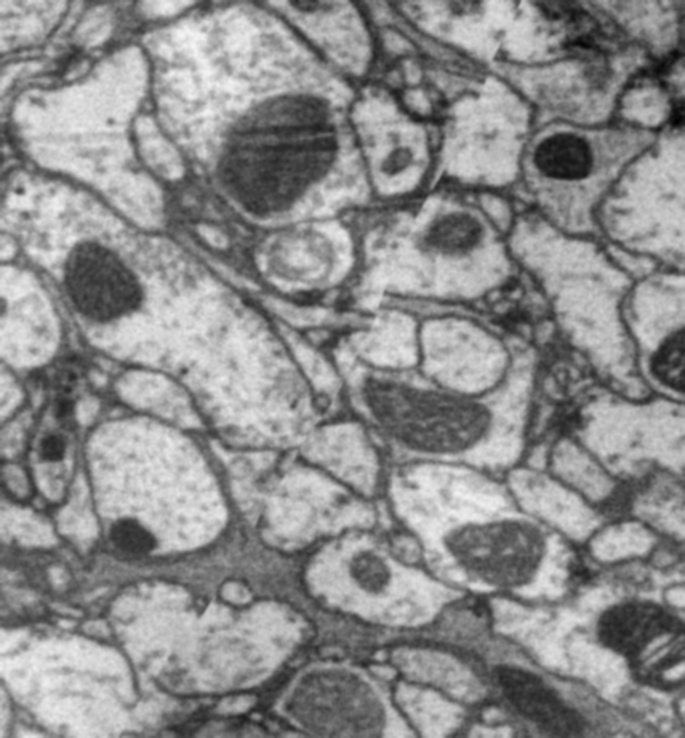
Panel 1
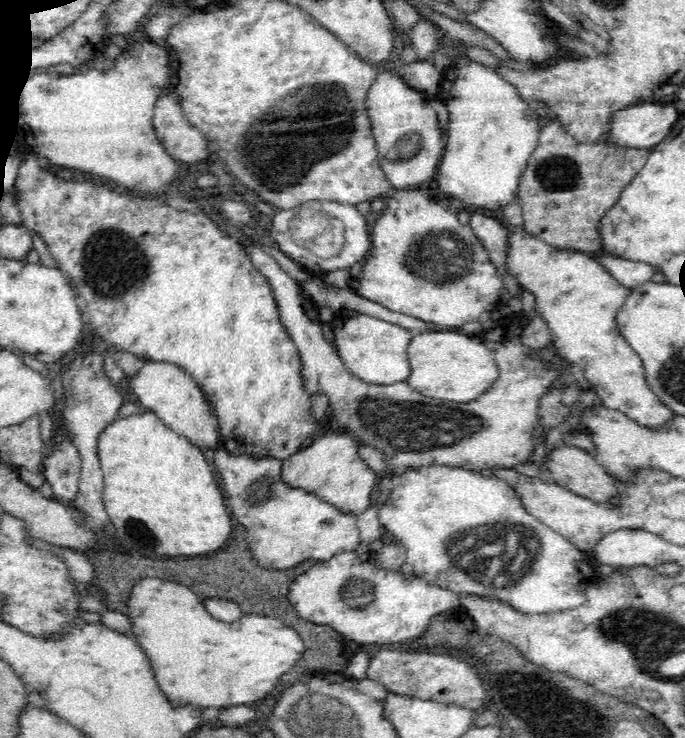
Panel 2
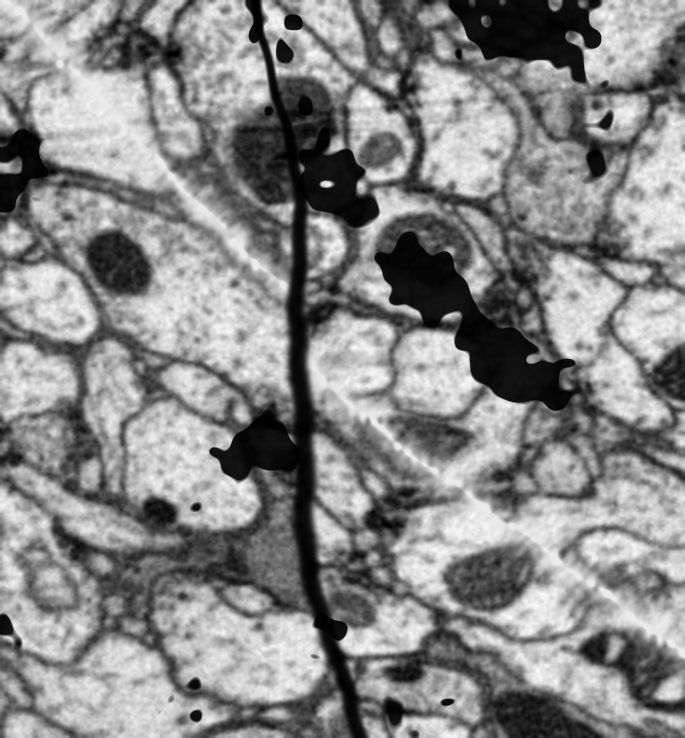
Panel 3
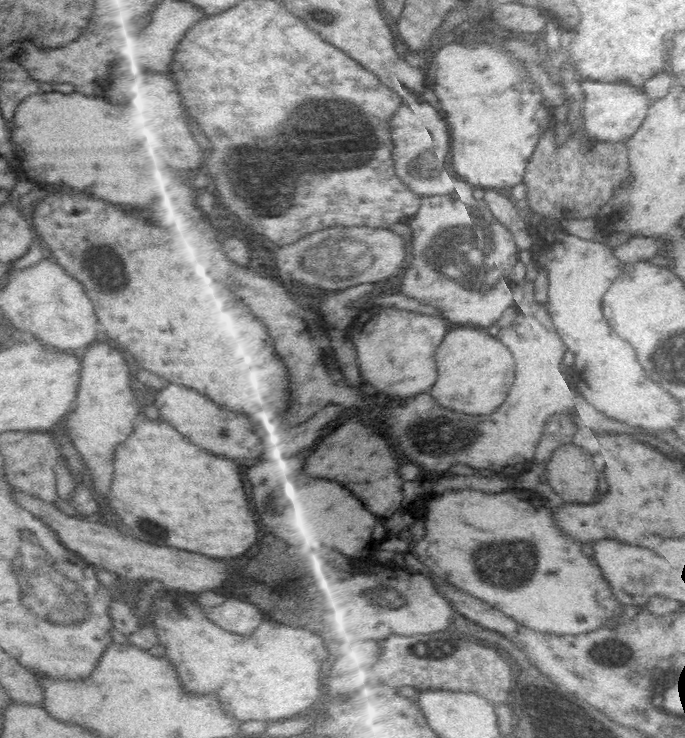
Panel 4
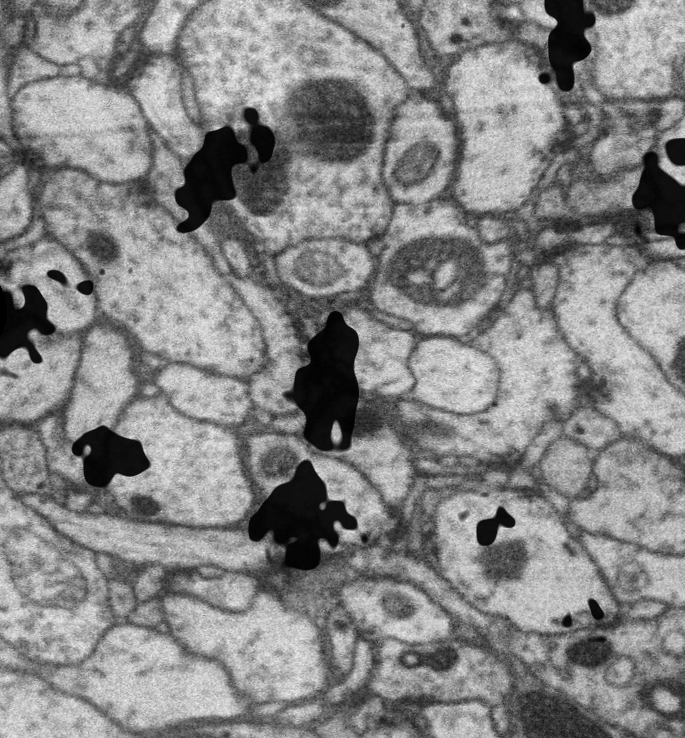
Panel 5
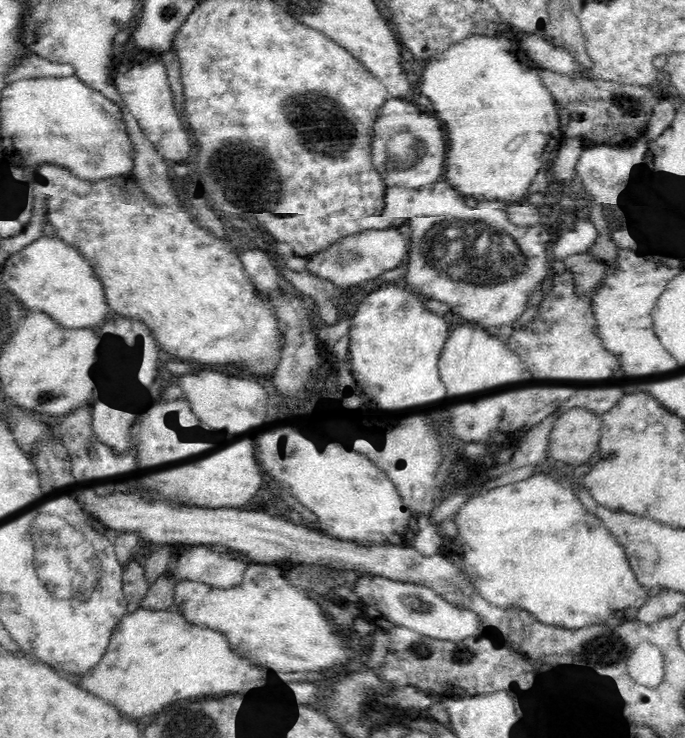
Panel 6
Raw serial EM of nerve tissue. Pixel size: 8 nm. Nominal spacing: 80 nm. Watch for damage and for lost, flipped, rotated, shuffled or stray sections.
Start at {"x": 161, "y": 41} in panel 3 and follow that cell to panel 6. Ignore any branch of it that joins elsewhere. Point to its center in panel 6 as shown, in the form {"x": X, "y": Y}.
{"x": 165, "y": 11}

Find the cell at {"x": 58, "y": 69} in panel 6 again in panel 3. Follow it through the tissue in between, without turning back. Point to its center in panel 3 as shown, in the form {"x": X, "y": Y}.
{"x": 10, "y": 71}

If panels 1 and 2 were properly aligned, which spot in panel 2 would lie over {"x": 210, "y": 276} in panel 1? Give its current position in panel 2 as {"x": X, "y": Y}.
{"x": 225, "y": 243}

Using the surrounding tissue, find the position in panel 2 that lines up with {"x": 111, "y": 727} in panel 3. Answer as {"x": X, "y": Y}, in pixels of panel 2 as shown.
{"x": 111, "y": 718}

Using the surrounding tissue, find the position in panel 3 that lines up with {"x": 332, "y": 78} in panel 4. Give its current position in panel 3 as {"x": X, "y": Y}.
{"x": 304, "y": 57}

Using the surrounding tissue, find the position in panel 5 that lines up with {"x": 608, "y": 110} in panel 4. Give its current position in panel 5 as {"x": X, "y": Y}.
{"x": 620, "y": 130}

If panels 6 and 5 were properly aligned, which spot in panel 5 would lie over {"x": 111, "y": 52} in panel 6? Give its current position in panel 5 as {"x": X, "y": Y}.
{"x": 123, "y": 49}

